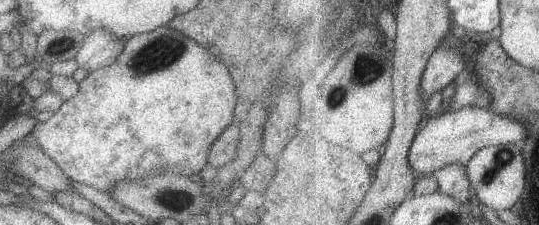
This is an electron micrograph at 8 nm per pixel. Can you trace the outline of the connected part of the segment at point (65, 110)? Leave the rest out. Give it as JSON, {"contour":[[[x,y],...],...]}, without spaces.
{"contour":[[[168,25],[159,26],[147,33],[130,36],[124,43],[119,55],[109,65],[88,72],[85,79],[82,79],[78,83],[75,97],[64,101],[61,107],[56,109],[53,115],[46,121],[37,121],[31,131],[31,137],[35,139],[35,143],[40,145],[40,148],[51,158],[51,161],[59,167],[67,178],[107,193],[111,184],[123,178],[134,178],[165,172],[189,177],[192,173],[201,171],[205,163],[207,163],[206,157],[210,145],[221,135],[223,129],[232,123],[233,109],[235,109],[235,104],[239,101],[234,81],[222,61],[219,61],[204,47],[201,47],[196,41],[193,41],[186,35],[172,30]]]}

